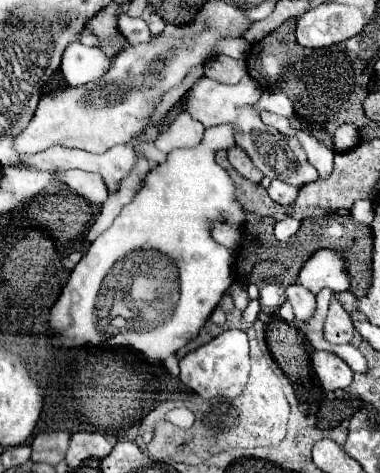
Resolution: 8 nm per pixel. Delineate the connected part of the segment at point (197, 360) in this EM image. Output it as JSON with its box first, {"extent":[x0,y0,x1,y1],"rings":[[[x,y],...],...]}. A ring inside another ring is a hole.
{"extent":[180,329,250,399],"rings":[[[230,329],[214,337],[210,343],[198,347],[196,351],[188,353],[180,361],[180,381],[192,389],[202,399],[214,397],[238,397],[242,395],[250,373],[250,355],[248,355],[248,337],[244,331]]]}

